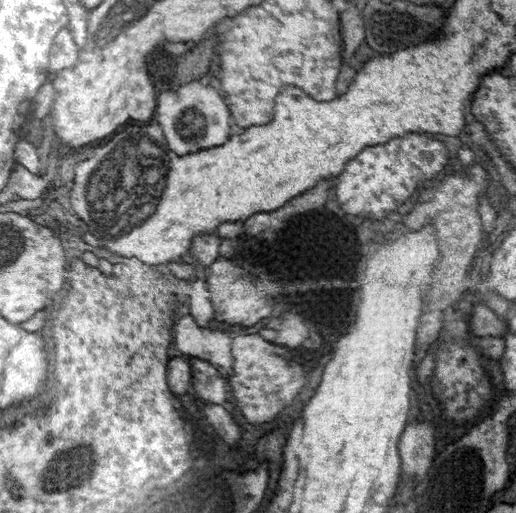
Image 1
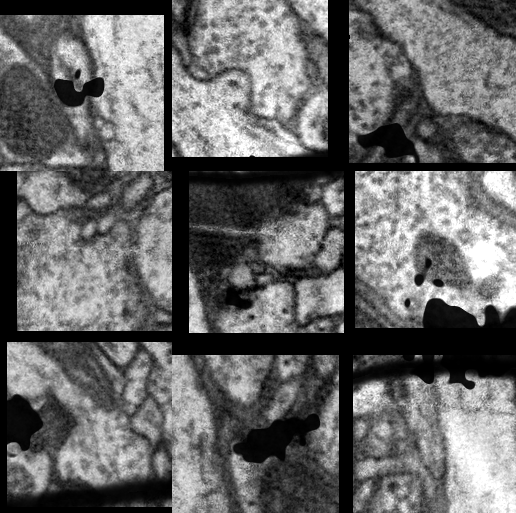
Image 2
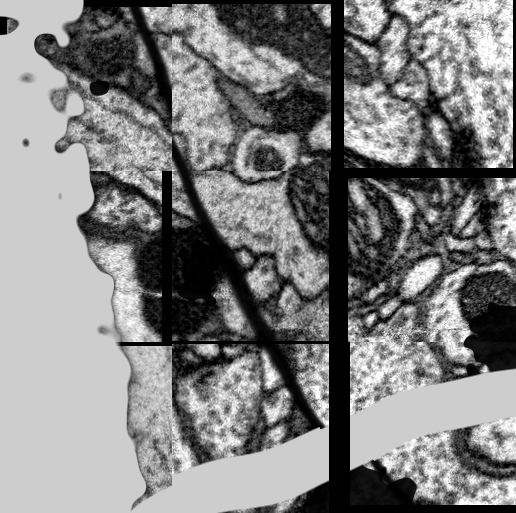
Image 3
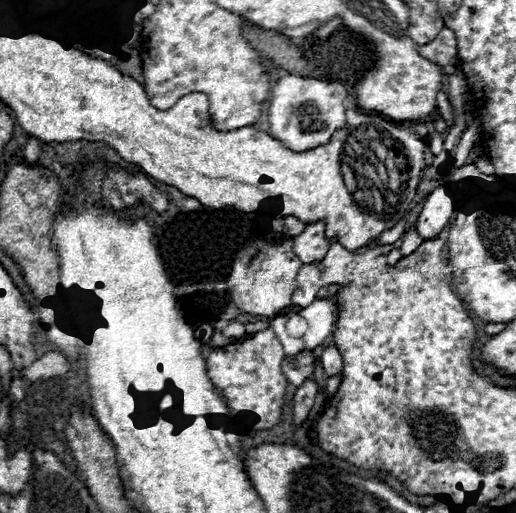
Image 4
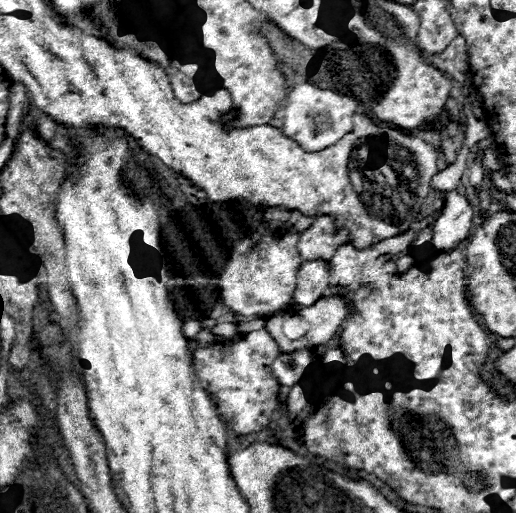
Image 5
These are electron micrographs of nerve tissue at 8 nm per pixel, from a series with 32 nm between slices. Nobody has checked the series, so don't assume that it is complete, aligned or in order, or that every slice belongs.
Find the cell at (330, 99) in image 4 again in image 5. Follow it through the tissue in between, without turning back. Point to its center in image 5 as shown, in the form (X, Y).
(316, 118)

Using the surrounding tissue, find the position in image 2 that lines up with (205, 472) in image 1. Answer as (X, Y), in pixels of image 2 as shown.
(296, 463)

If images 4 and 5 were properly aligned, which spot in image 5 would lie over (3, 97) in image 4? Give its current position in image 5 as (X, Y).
(24, 80)

